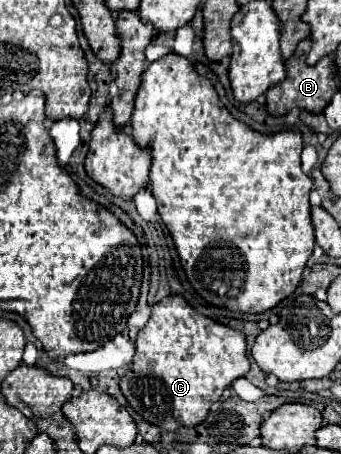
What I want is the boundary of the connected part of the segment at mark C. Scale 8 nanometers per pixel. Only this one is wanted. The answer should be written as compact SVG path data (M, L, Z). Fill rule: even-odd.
M168 296L152 308L148 324L138 332L132 370L120 378L120 390L142 420L176 432L182 426L202 424L210 404L218 402L224 390L248 370L250 360L242 332L198 314L182 296Z

